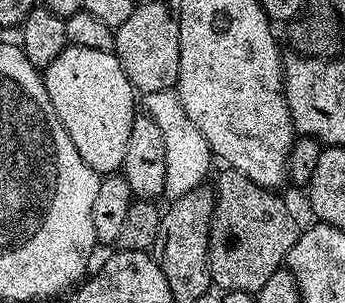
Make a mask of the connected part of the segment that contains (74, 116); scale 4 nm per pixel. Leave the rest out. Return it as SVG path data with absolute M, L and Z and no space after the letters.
M67 46L51 66L43 69L47 98L55 106L63 130L75 142L79 158L99 174L117 174L124 169L127 138L135 115L135 89L113 52L87 50L87 46Z

